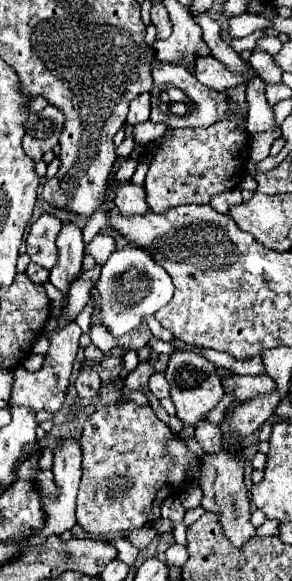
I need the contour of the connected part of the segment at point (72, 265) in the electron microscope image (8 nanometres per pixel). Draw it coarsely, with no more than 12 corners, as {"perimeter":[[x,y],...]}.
{"perimeter":[[62,225],[56,239],[58,263],[50,283],[64,293],[78,279],[84,251],[82,231]]}

